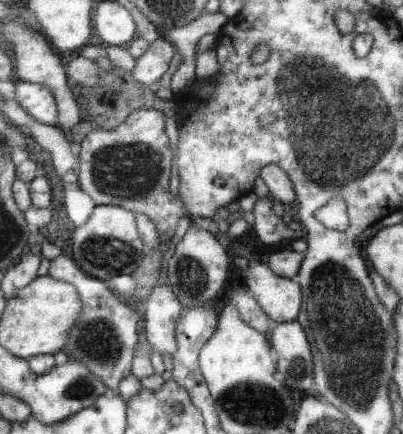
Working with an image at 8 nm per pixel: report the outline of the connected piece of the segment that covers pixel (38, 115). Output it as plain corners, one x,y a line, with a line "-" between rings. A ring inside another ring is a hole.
16,80
16,95
19,105
29,113
35,121
45,125
57,126
59,115
57,101
51,87
31,82

